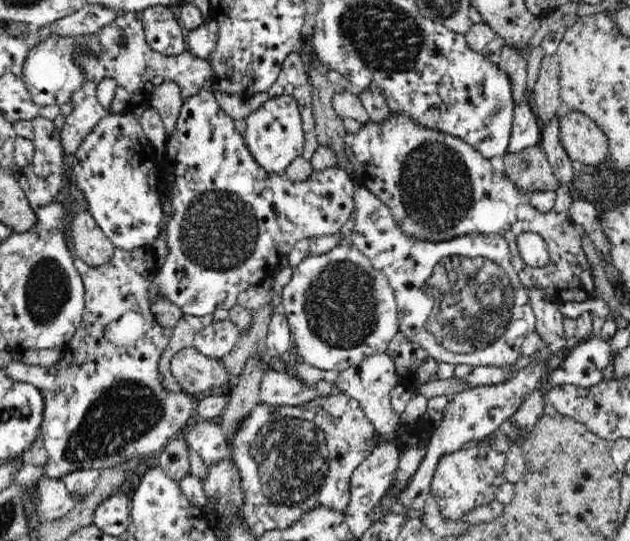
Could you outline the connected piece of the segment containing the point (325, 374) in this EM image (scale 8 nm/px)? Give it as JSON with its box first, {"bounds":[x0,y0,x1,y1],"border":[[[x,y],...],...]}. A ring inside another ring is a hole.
{"bounds":[296,352,401,433],"border":[[[385,352],[367,356],[357,366],[350,366],[347,370],[343,370],[343,372],[321,370],[305,362],[299,365],[296,370],[299,373],[297,379],[301,379],[307,385],[315,385],[321,378],[324,378],[333,384],[334,392],[338,390],[338,392],[343,392],[359,401],[365,416],[379,433],[390,433],[399,424],[401,420],[400,414],[393,409],[391,392],[393,392],[395,386],[400,385],[400,380],[397,371],[395,371],[395,361],[389,356],[389,353]]]}

